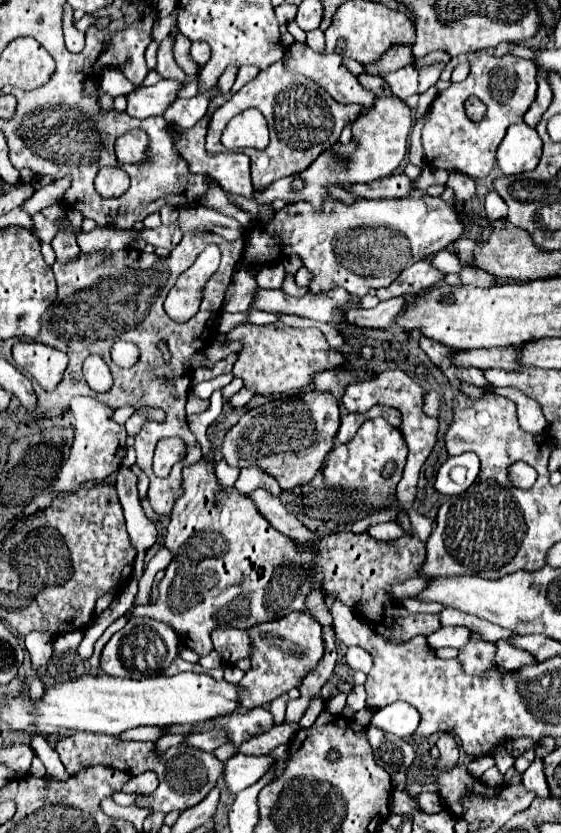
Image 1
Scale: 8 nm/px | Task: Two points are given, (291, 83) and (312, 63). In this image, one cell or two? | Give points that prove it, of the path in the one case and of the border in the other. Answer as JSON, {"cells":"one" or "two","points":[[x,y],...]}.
{"cells":"two","points":[[284,59],[286,71],[291,71],[297,73],[298,75],[306,76],[308,79],[312,80],[312,83],[314,85]]}

